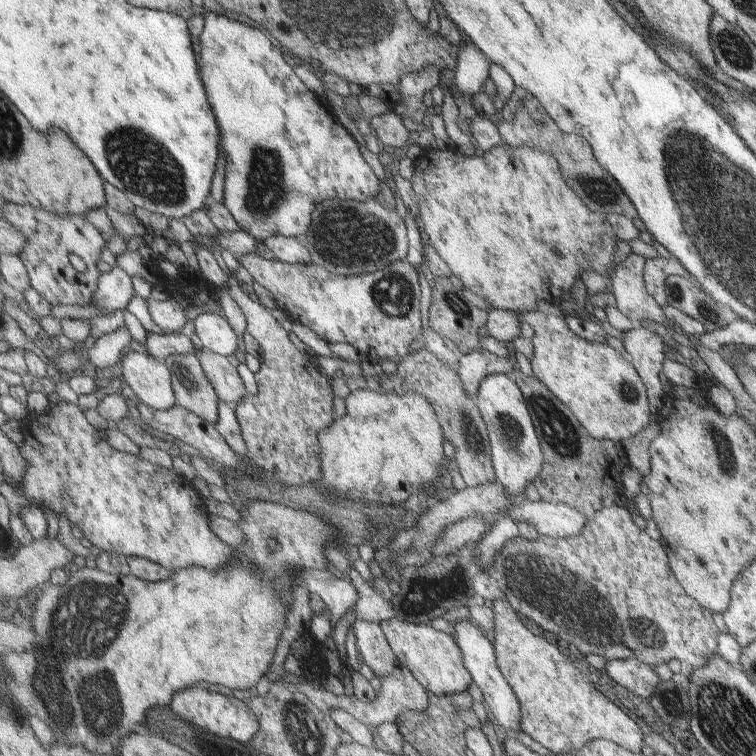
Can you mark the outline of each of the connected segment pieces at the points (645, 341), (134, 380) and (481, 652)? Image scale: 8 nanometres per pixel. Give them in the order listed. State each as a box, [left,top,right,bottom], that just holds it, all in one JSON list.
[[621,325,667,418],[119,350,177,411],[451,619,520,734]]

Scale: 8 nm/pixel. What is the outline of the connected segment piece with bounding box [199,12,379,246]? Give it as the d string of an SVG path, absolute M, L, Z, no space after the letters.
M207 12L204 15L205 26L201 32L203 38L199 38L203 42L203 52L201 52L201 66L205 66L205 86L209 86L209 100L213 102L213 110L217 110L217 118L221 118L221 130L225 130L225 152L226 166L224 176L224 195L223 201L235 220L239 223L241 230L251 233L253 238L260 242L261 246L265 244L267 238L271 236L293 236L302 239L309 226L309 221L315 210L315 203L325 200L355 201L360 203L369 199L375 199L379 192L379 182L375 178L375 174L371 172L371 168L365 164L365 160L361 158L355 140L343 130L343 125L333 122L333 118L329 116L329 112L325 110L325 106L301 84L301 80L295 76L295 72L291 70L291 66L285 64L281 52L277 50L277 46L267 38L265 32L261 32L259 28L253 28L233 20L233 18L220 15L215 12Z

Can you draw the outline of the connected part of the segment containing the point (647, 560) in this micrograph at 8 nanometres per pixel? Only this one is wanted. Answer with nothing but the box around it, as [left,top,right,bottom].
[489,504,717,670]

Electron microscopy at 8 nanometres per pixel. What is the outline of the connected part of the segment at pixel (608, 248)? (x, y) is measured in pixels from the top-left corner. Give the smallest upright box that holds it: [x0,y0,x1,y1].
[409,144,617,313]

